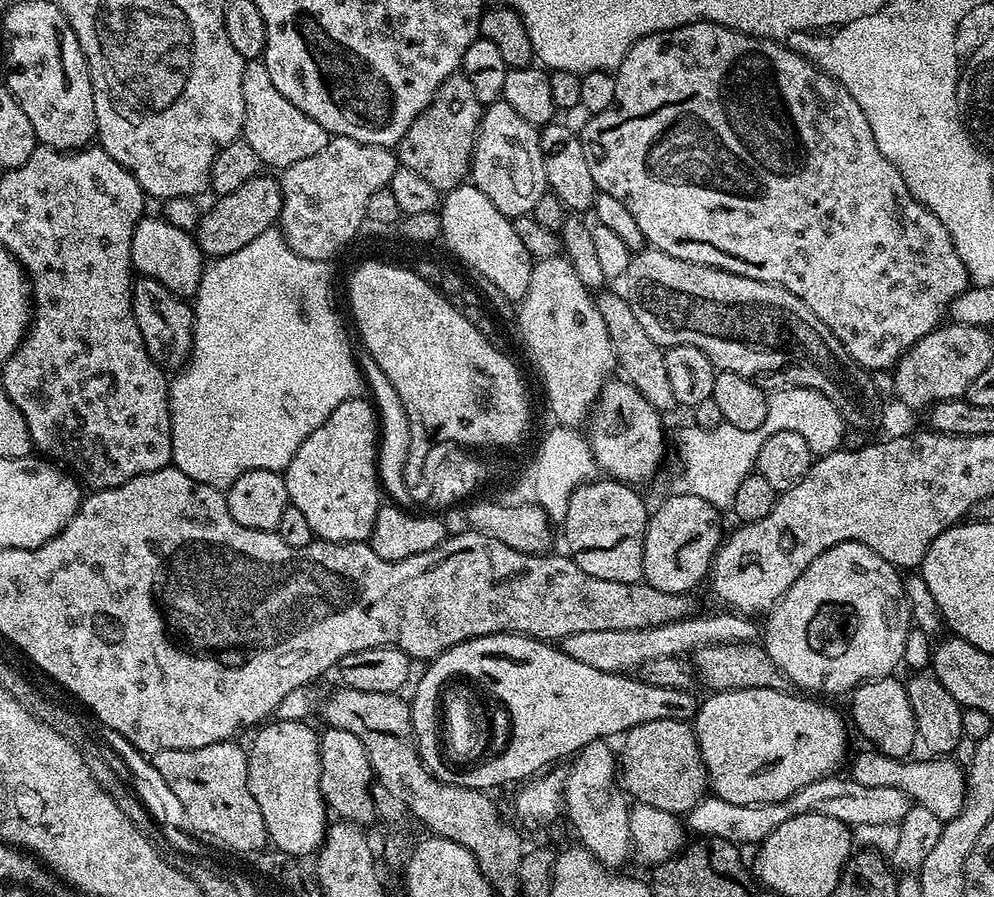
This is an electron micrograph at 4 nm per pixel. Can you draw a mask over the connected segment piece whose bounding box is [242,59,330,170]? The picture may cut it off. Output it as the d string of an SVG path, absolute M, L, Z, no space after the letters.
M263 59L250 60L242 70L242 98L244 99L244 131L242 138L250 146L254 146L254 154L258 154L261 165L283 170L294 162L302 162L302 158L311 158L318 154L322 146L326 146L330 133L318 126L314 118L302 114L290 98L286 98L270 82L270 70L266 70Z

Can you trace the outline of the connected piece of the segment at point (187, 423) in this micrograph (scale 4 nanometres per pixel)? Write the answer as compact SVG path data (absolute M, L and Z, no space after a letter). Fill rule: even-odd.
M275 227L258 234L242 250L215 257L205 267L194 297L192 355L168 386L172 464L182 474L205 482L231 482L250 470L283 473L298 454L298 446L342 402L355 400L365 391L364 375L353 356L354 344L348 341L348 332L332 309L328 267L325 261L298 255ZM199 444L198 459L228 464L192 464L192 448Z

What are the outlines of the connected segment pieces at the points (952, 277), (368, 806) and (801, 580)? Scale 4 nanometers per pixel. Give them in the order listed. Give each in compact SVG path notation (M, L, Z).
M696 20L693 24L655 32L639 40L620 67L615 69L614 75L614 102L606 110L589 115L584 128L579 129L582 151L586 154L586 163L590 165L597 189L610 194L610 198L618 198L618 202L634 214L634 222L638 222L638 230L645 241L659 252L790 290L790 294L810 306L813 314L832 331L834 338L846 346L850 358L872 374L883 368L891 369L900 360L900 355L914 346L914 342L940 327L951 304L970 287L968 271L962 258L958 258L958 250L954 250L946 226L942 226L929 208L918 203L914 194L910 194L900 171L885 158L882 150L878 150L878 142L874 142L862 106L858 106L842 85L820 71L801 52L775 44L773 40L747 36L733 28L711 24L709 20Z
M325 727L319 733L320 738L320 793L324 795L325 805L336 812L341 821L361 826L373 819L372 786L374 773L372 763L368 761L366 746L350 734L350 730L338 730Z
M851 540L842 542L838 546L830 546L830 550L826 550L818 558L814 558L814 562L810 562L806 571L796 579L794 586L790 586L790 590L786 590L786 594L776 603L776 607L767 613L766 620L768 620L768 625L764 624L762 628L762 646L766 650L766 654L770 654L770 658L774 660L774 666L778 666L778 670L782 670L782 674L786 674L789 682L795 687L797 684L800 687L797 689L808 694L820 694L816 692L844 692L844 694L848 694L859 684L865 684L867 680L891 677L896 672L895 668L901 667L906 638L912 624L912 612L908 609L908 596L904 593L904 581L897 568L883 560L877 552L870 550L870 546Z

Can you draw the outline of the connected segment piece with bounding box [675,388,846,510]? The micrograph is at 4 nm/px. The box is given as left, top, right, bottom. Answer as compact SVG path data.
M809 388L775 389L768 398L766 422L762 422L762 426L758 430L738 430L738 426L730 426L726 423L720 424L714 430L695 426L687 427L676 436L676 452L680 455L681 472L676 476L675 491L677 493L694 494L698 498L706 498L706 502L710 502L714 507L721 510L731 509L734 493L738 490L739 484L742 483L742 478L749 476L755 469L758 450L762 450L762 442L765 436L773 436L782 430L794 430L798 434L802 434L802 438L806 438L806 446L810 446L813 454L822 457L827 456L830 452L837 451L843 445L840 443L843 442L844 431L846 431L844 415L836 409L834 402L830 402L830 398L826 398L826 394Z

